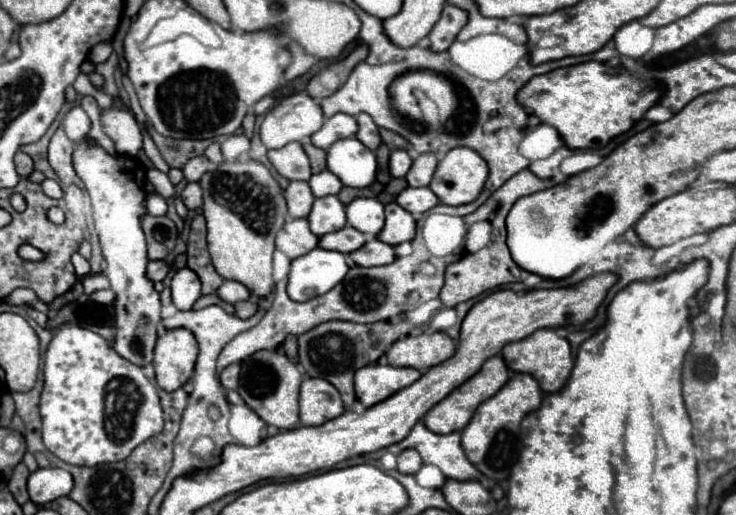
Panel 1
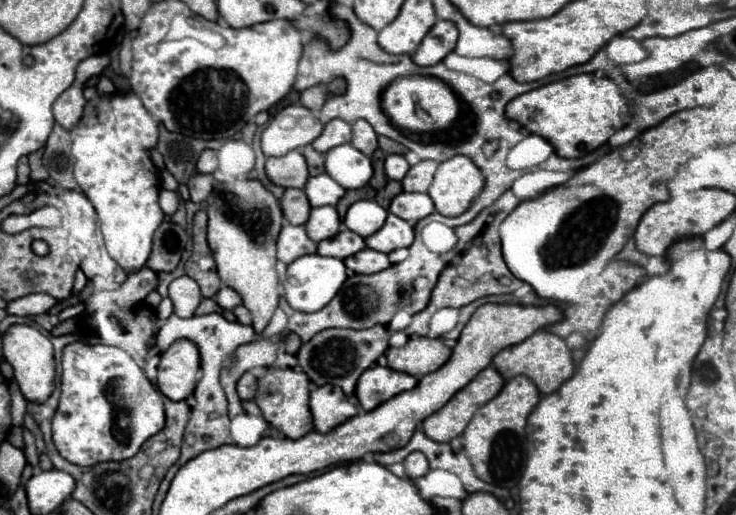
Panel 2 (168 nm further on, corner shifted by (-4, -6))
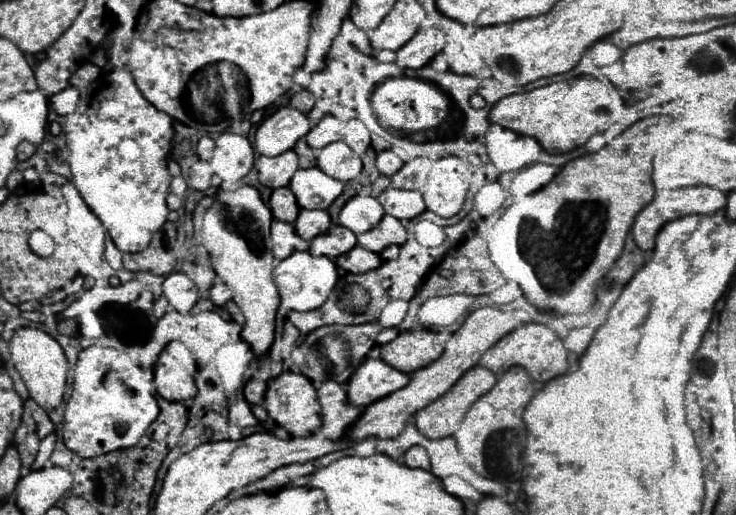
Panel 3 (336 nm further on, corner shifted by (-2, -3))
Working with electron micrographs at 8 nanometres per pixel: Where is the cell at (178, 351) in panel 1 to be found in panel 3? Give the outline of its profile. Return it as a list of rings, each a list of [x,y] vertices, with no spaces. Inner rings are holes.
[[[181,341],[167,343],[155,365],[157,393],[167,401],[185,401],[195,397],[195,371],[197,363],[189,349]]]

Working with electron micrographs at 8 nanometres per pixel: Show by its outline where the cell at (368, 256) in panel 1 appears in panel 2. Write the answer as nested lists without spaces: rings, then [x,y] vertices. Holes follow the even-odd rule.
[[[365,248],[363,252],[359,252],[355,256],[349,256],[343,262],[345,262],[347,268],[351,268],[357,274],[375,274],[375,272],[387,270],[391,266],[387,254],[377,252],[377,250],[371,250],[371,248]]]

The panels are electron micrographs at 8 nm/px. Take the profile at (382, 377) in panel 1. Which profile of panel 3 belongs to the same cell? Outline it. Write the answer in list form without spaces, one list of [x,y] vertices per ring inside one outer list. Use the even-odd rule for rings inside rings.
[[[365,359],[349,381],[349,399],[353,405],[365,407],[409,383],[409,375],[393,369],[381,359]]]

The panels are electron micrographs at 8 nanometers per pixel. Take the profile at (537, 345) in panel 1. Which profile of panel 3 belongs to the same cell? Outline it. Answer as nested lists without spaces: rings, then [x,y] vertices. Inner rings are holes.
[[[527,323],[505,335],[497,345],[493,345],[483,357],[481,363],[489,367],[493,373],[501,375],[513,365],[525,367],[535,381],[549,381],[557,375],[563,375],[569,369],[569,357],[567,349],[563,347],[563,341],[549,329],[545,323]]]

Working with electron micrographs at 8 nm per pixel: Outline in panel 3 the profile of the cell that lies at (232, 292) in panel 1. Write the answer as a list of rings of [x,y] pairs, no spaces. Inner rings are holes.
[[[217,281],[213,287],[211,287],[211,299],[215,305],[225,305],[227,301],[231,301],[233,293],[231,289],[223,283],[223,281]]]

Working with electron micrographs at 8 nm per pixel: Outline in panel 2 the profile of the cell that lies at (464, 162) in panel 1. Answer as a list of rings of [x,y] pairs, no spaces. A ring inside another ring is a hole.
[[[453,156],[439,164],[429,196],[443,216],[463,214],[485,186],[485,176],[467,156]]]

